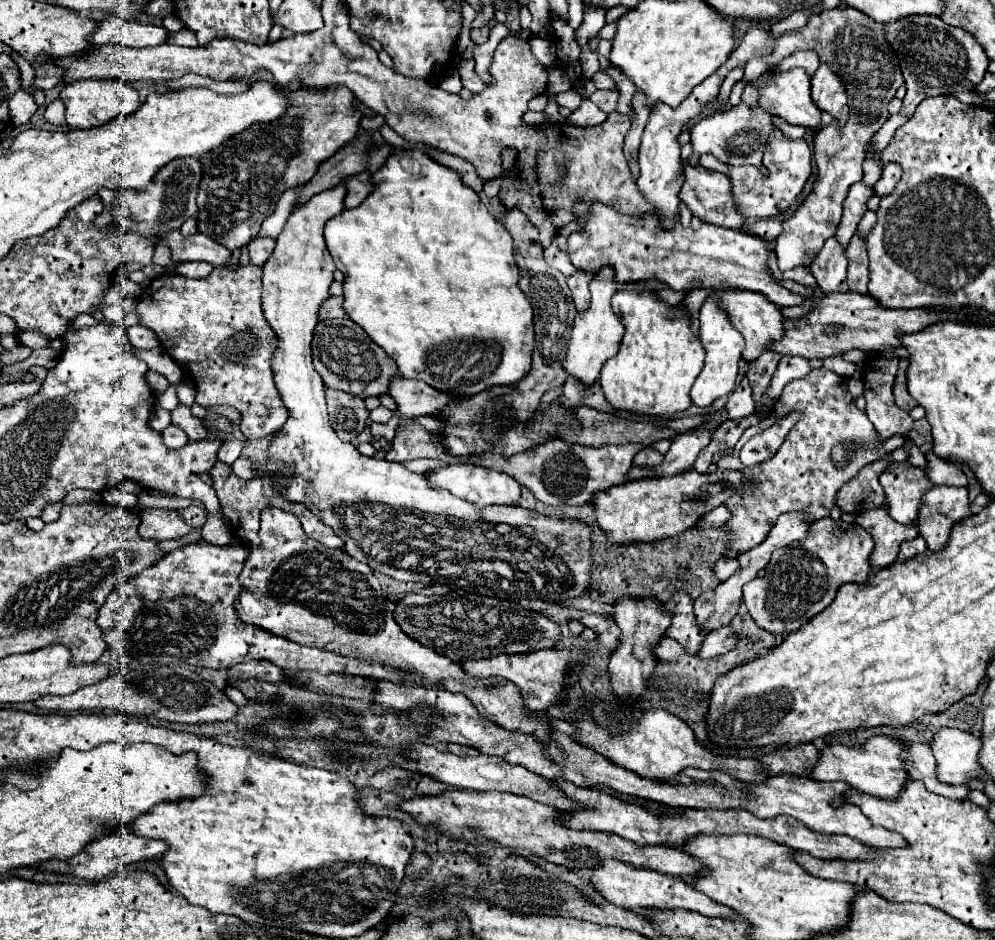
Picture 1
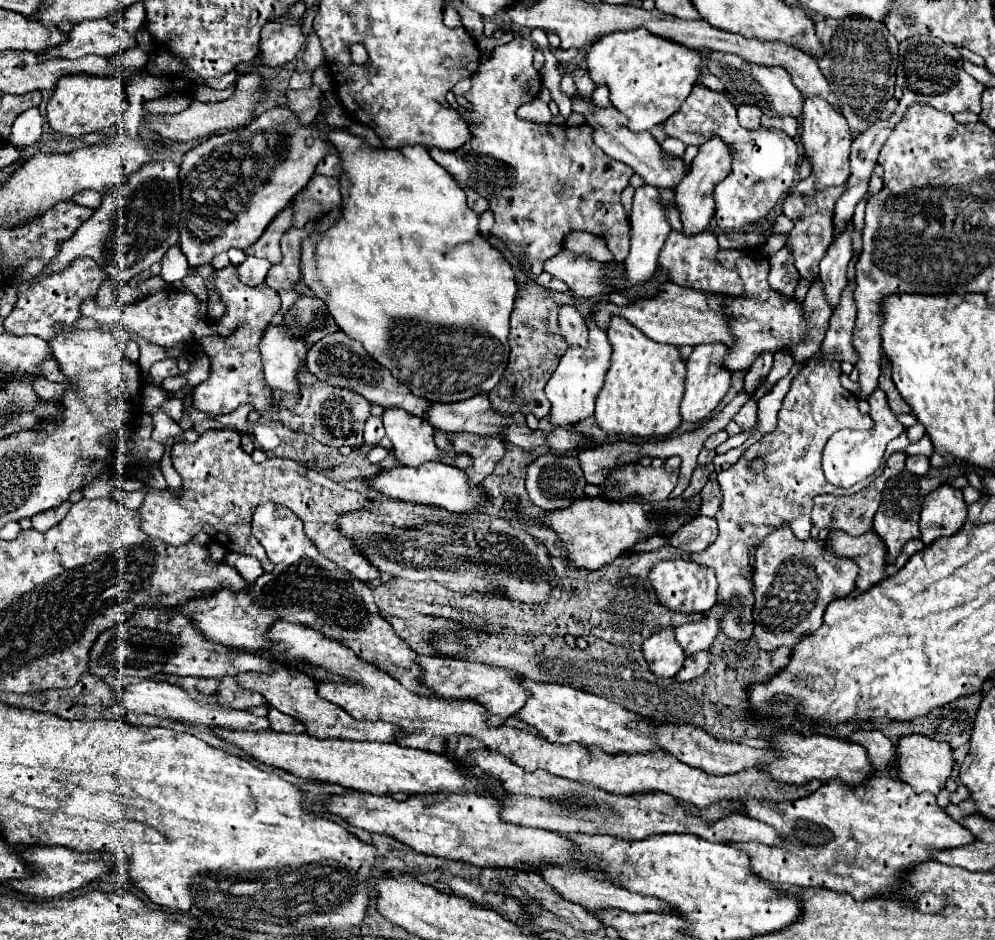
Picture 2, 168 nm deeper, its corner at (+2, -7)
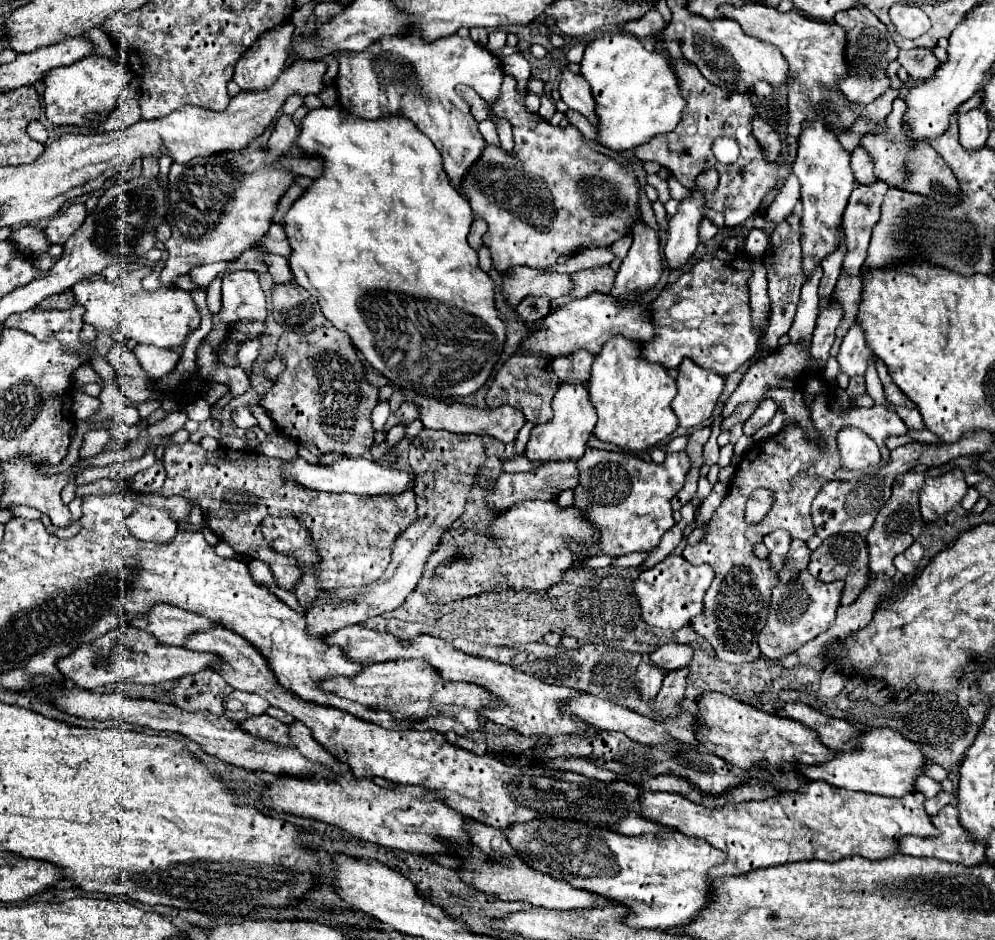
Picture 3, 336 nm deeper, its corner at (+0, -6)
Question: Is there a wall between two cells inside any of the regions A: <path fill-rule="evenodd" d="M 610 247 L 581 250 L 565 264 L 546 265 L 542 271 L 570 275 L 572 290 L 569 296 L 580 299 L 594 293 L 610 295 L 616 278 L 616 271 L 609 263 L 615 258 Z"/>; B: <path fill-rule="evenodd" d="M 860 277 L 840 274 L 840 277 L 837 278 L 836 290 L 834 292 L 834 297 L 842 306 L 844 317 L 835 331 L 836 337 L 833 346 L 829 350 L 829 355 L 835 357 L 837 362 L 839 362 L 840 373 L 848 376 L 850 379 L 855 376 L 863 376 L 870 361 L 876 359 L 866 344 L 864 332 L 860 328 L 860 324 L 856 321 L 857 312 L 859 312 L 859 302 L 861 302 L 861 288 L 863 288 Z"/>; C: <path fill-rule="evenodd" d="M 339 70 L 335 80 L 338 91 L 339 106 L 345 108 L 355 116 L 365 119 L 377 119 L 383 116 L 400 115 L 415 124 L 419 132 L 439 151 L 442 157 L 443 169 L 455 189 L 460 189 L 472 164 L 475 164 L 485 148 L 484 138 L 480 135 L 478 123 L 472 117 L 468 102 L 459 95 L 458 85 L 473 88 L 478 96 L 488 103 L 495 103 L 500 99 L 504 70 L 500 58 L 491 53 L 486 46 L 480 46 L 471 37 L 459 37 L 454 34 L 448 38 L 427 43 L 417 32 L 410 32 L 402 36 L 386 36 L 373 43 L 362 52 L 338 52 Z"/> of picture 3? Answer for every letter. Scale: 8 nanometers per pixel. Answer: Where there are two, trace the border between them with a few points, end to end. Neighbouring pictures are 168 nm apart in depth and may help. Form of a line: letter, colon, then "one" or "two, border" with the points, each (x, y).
A: two, border (608, 264), (604, 263), (595, 267), (584, 268), (574, 271), (570, 275)
B: two, border (855, 320), (843, 337), (836, 357)
C: one

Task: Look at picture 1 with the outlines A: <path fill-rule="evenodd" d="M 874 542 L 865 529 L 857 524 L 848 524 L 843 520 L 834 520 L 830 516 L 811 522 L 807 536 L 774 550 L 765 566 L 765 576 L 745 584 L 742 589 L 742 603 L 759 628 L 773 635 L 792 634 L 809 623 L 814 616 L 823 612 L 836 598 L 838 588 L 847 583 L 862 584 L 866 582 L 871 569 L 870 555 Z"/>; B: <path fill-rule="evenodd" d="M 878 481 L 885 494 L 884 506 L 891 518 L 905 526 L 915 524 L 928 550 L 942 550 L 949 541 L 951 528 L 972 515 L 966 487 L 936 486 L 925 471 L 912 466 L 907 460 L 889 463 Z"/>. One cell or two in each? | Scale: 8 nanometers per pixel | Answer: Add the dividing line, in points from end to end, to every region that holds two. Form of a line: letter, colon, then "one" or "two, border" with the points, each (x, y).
A: one
B: two, border (933, 484), (921, 498), (915, 523)

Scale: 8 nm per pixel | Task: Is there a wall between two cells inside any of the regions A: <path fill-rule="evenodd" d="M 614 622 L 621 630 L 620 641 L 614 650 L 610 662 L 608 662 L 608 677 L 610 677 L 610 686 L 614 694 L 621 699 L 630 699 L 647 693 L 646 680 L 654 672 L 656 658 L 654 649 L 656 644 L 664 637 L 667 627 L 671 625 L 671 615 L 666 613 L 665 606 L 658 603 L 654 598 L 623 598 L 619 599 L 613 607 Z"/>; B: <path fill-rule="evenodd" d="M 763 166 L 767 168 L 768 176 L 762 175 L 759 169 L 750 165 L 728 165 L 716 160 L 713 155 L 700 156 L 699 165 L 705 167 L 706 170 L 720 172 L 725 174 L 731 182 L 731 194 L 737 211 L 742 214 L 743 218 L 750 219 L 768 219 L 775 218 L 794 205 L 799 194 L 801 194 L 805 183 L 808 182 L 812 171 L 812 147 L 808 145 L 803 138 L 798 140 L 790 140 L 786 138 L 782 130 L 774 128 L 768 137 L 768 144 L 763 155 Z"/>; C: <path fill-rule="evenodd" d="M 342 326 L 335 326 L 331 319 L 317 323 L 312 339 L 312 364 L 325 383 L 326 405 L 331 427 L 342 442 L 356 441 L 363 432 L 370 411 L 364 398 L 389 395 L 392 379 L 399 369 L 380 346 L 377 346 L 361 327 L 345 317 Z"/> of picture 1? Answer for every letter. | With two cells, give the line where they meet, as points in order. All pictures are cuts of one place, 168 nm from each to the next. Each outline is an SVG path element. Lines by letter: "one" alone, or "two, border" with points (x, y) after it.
A: one
B: one
C: two, border (326, 387), (340, 389), (346, 393), (360, 396), (363, 399)

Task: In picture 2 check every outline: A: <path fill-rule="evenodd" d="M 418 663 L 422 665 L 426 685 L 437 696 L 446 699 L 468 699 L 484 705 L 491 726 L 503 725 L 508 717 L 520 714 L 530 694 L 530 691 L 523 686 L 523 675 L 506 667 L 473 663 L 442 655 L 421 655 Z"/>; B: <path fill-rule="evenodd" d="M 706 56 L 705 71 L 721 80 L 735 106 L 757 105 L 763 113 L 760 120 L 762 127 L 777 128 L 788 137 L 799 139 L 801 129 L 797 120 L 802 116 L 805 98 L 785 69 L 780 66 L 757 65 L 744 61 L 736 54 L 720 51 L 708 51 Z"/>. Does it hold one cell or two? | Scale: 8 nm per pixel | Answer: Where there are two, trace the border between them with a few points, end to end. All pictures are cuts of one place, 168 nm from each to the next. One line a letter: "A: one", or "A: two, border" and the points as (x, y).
A: one
B: two, border (763, 115), (770, 117), (774, 115), (790, 115), (797, 119)

